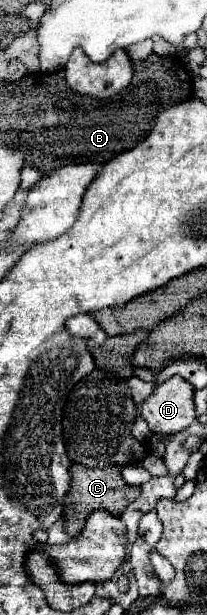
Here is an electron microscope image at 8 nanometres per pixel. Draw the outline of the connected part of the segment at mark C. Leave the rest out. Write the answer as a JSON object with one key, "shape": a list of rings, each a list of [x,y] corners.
{"shape":[[[72,464],[70,466],[70,474],[72,474],[72,482],[70,482],[70,490],[66,494],[66,502],[64,502],[64,530],[70,536],[78,536],[80,530],[84,528],[86,516],[92,510],[106,510],[114,516],[120,516],[122,510],[140,496],[140,488],[138,486],[130,486],[122,480],[120,476],[120,466],[104,466],[104,468],[86,468],[80,464]]]}

